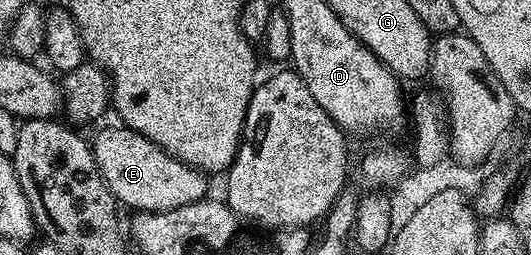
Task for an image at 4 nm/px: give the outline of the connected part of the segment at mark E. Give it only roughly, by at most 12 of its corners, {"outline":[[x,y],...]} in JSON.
{"outline":[[132,127],[92,136],[118,204],[170,211],[206,198],[206,172]]}

